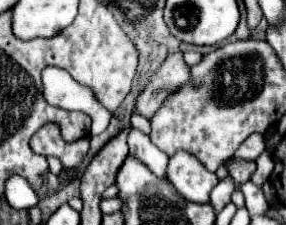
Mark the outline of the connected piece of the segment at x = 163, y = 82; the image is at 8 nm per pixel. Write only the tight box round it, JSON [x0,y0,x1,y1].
[136,52,190,118]

